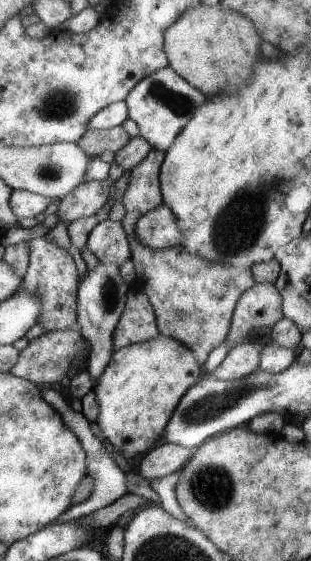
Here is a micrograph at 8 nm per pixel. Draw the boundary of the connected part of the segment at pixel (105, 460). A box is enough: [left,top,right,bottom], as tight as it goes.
[42,388,127,525]

